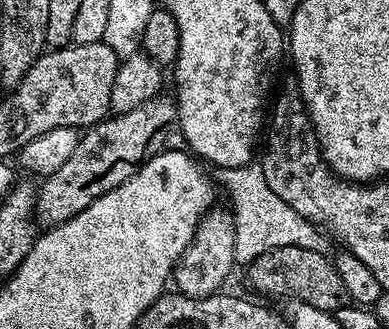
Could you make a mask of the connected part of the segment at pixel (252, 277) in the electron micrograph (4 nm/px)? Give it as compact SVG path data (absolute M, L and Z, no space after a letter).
M271 247L246 265L243 272L250 288L257 294L266 294L269 298L290 298L293 304L336 312L347 305L350 296L343 284L343 276L329 260L326 255L306 248Z

